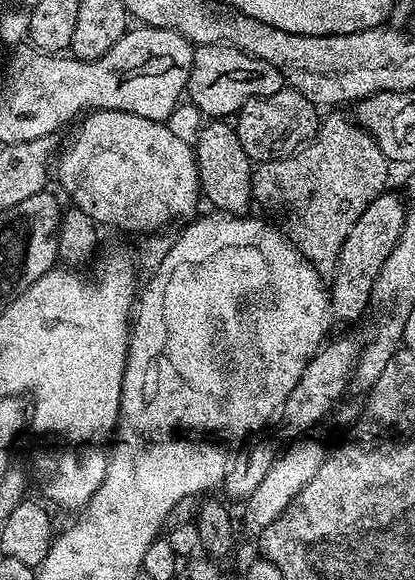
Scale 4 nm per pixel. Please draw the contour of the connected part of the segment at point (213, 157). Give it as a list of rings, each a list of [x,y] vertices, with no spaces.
[[[207,121],[199,131],[199,136],[193,139],[195,148],[195,160],[199,170],[199,190],[202,198],[212,203],[212,208],[218,209],[223,213],[243,213],[246,207],[253,203],[251,194],[251,173],[253,170],[253,161],[245,153],[241,145],[241,137],[237,137],[234,126],[227,121]]]

